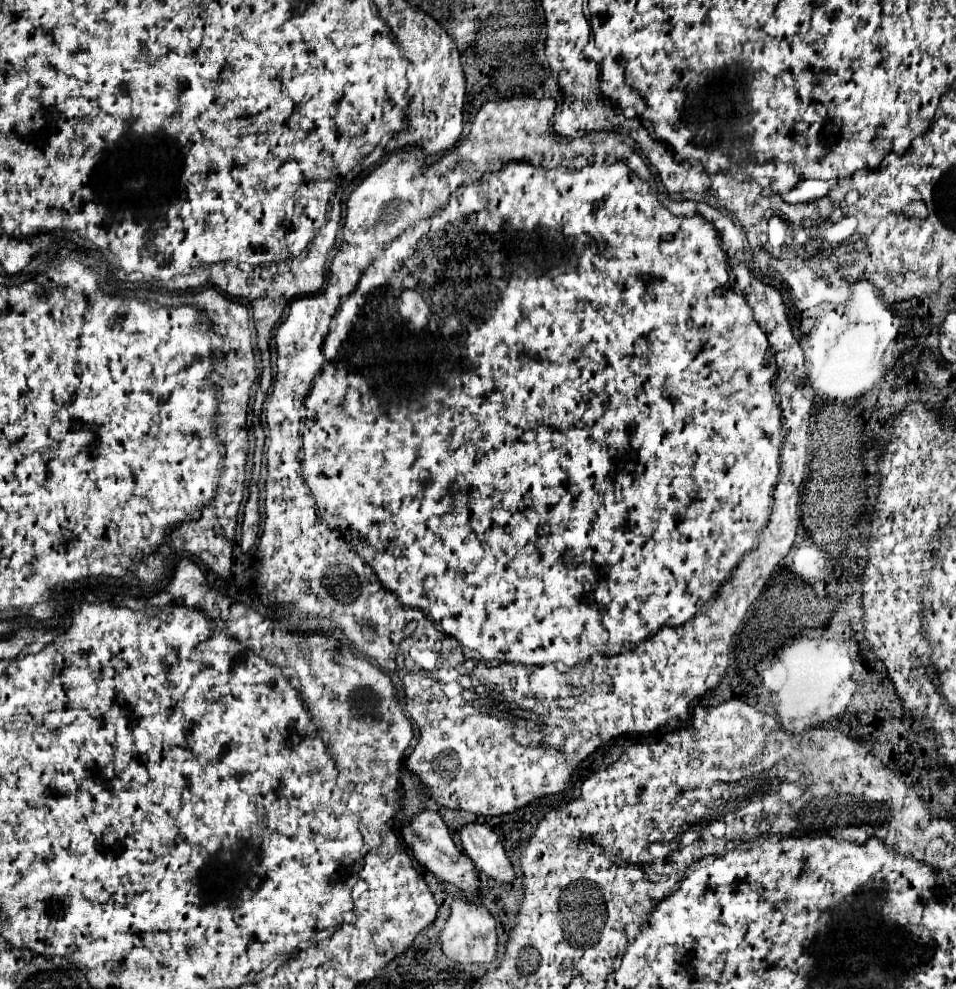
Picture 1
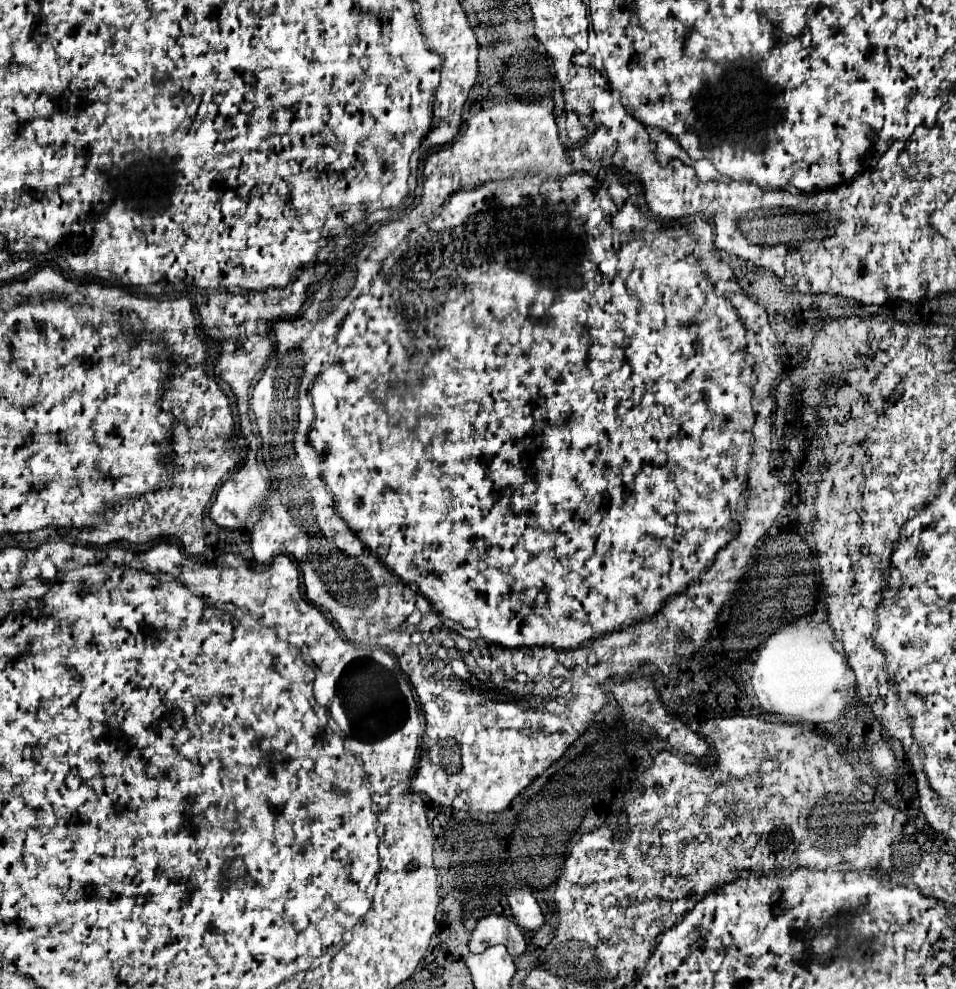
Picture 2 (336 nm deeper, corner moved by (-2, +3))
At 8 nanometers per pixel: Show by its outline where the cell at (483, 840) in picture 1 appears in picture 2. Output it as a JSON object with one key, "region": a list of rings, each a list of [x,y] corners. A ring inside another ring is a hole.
{"region":[[[510,890],[508,892],[508,902],[510,902],[510,908],[512,908],[512,916],[514,916],[514,922],[528,930],[528,932],[536,932],[538,928],[544,926],[544,914],[542,914],[542,908],[540,904],[536,902],[536,898],[526,892],[526,890]]]}

